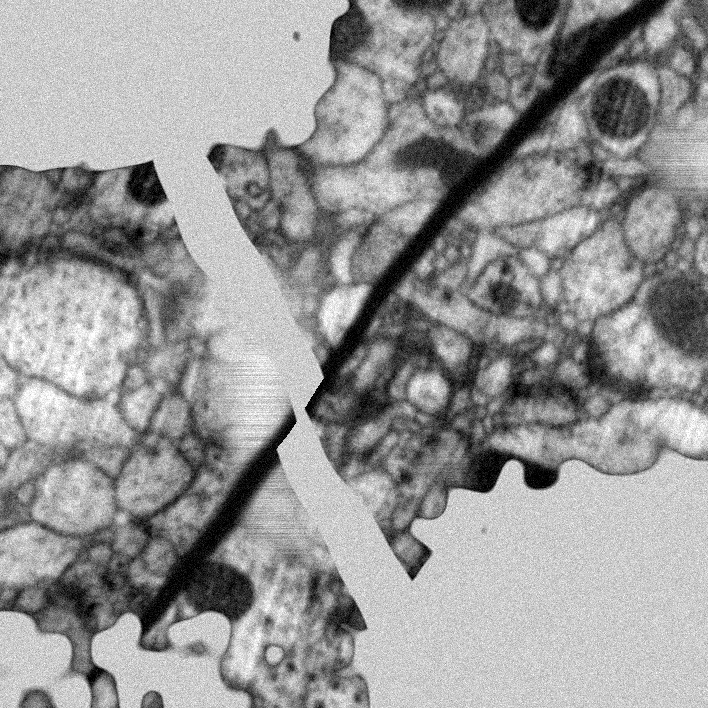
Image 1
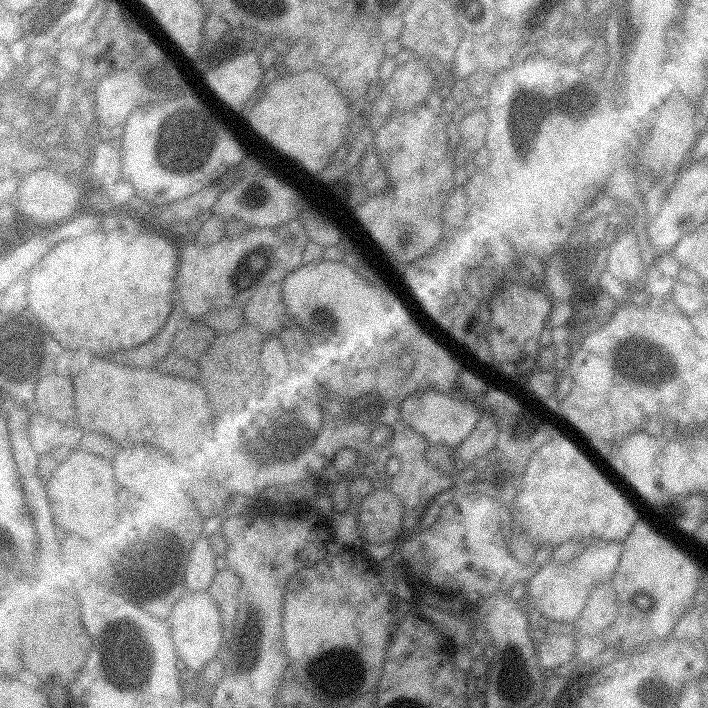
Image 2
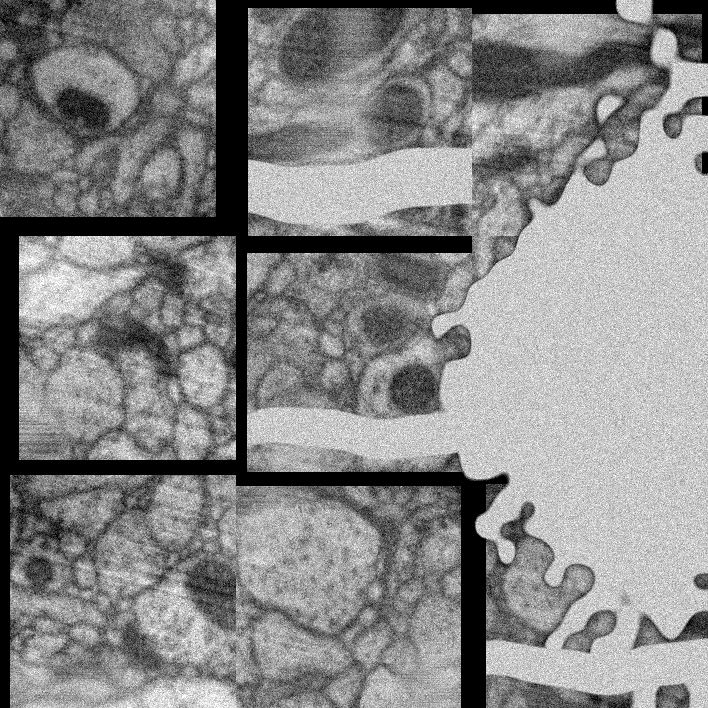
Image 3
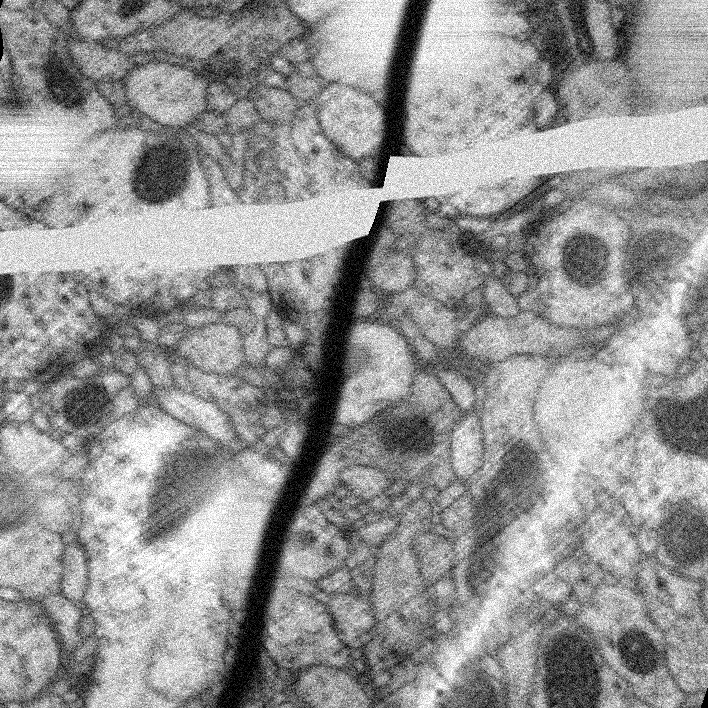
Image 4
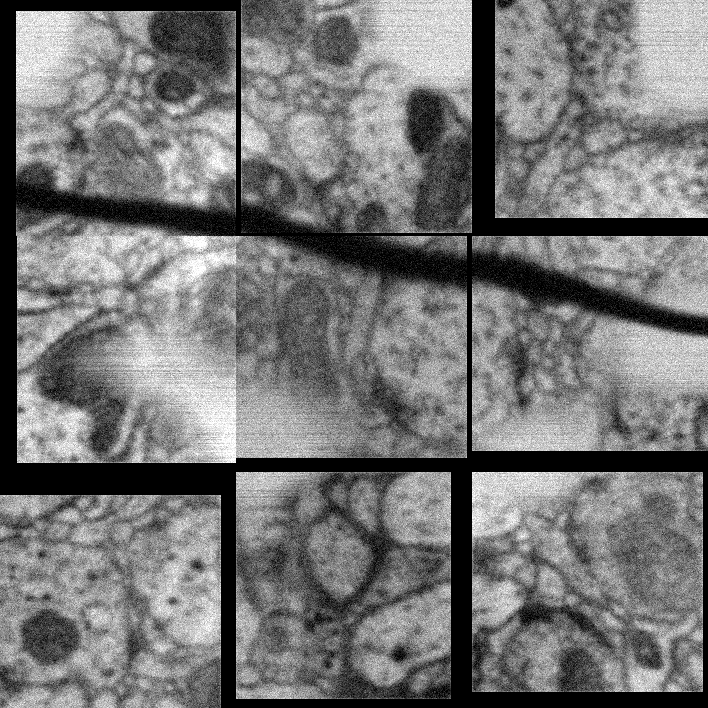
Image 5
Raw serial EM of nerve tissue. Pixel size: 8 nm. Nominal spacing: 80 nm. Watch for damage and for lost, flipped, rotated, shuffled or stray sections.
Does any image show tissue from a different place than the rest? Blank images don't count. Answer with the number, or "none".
5

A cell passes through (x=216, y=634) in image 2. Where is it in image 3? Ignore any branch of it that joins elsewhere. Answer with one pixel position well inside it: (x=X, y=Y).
(x=202, y=373)

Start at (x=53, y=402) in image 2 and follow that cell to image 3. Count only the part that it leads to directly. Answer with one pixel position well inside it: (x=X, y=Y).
(x=236, y=662)

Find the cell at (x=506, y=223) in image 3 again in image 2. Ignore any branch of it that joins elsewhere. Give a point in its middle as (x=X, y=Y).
(x=559, y=589)

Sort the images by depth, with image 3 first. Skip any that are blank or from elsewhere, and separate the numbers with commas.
3, 1, 4, 2

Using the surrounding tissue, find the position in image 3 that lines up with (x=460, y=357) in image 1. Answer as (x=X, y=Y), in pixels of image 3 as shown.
(x=202, y=143)

